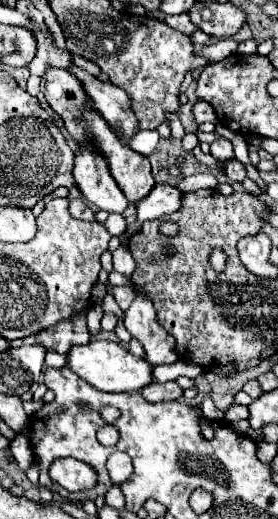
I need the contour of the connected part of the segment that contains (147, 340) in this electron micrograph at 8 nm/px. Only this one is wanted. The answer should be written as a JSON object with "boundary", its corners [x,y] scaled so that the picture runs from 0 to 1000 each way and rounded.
{"boundary":[[[392,524],[392,543],[414,551],[457,547],[486,559],[486,578],[471,582],[464,597],[450,601],[450,632],[478,651],[493,651],[514,663],[522,690],[565,705],[565,701],[615,701],[637,694],[629,667],[622,667],[622,647],[594,640],[594,632],[565,620],[565,605],[550,593],[550,582],[493,563],[486,547],[471,547],[471,536],[435,532],[428,524]]]}

